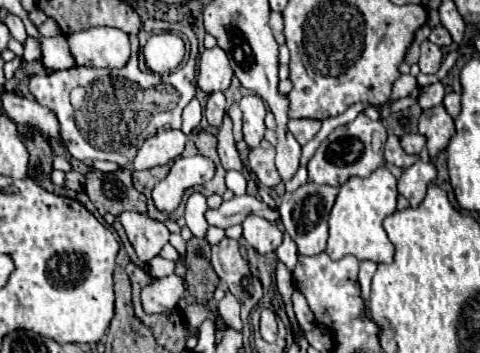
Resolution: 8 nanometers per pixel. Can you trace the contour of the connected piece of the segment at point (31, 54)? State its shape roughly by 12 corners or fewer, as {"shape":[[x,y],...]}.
{"shape":[[29,36],[25,46],[23,58],[27,62],[39,60],[39,42]]}

